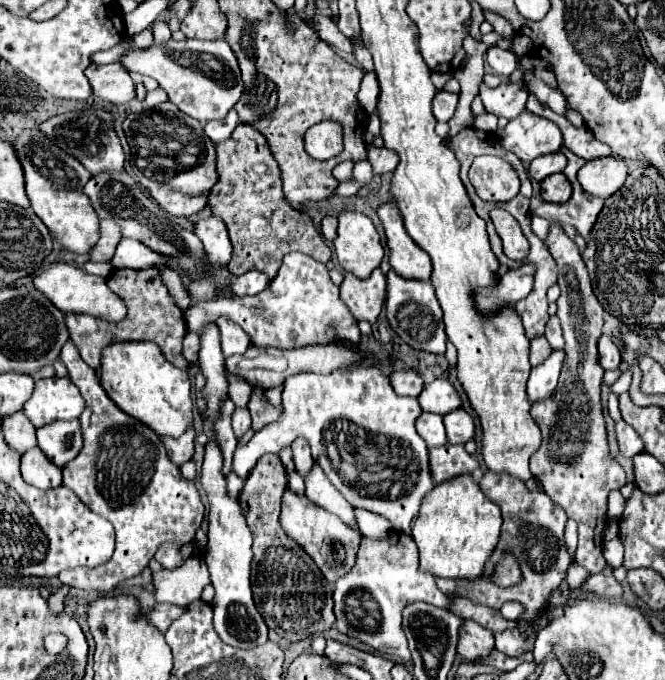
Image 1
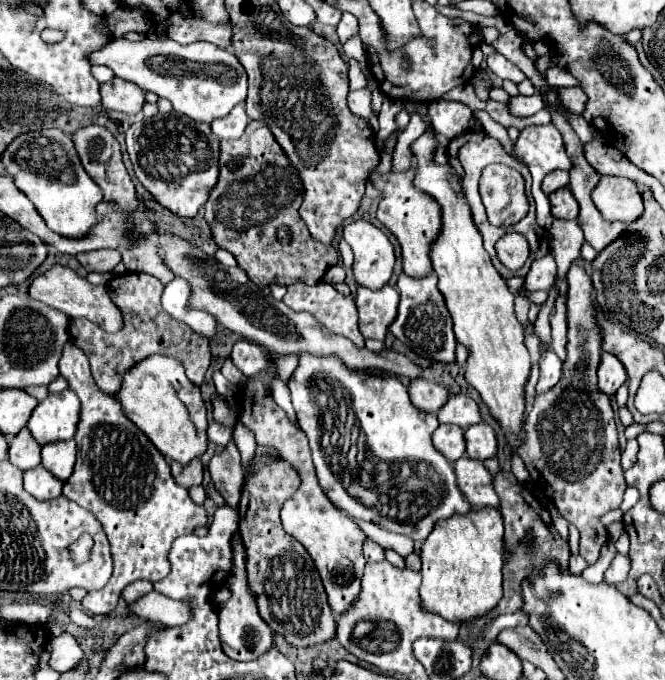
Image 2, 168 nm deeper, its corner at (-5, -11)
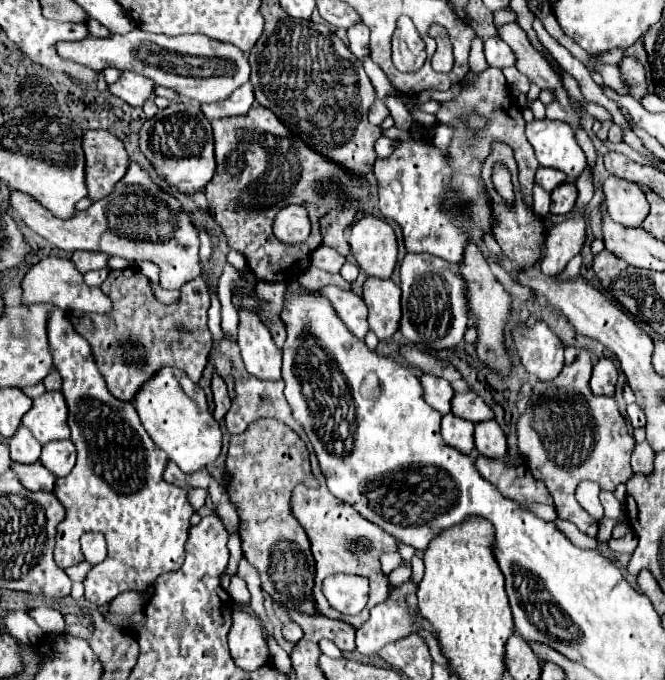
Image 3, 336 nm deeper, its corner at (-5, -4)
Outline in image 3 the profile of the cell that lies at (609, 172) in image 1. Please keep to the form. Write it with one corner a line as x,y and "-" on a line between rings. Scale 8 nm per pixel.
611,175
603,183
603,193
609,217
613,221
627,227
641,227
649,213
649,203
637,183

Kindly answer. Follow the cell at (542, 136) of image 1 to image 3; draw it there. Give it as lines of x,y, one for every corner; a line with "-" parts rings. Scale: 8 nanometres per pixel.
533,119
527,123
527,141
535,149
541,167
555,167
567,177
579,177
585,167
585,153
579,149
573,129
563,121

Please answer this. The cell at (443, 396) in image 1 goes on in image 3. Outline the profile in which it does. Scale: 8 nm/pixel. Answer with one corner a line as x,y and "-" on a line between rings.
467,391
467,393
457,393
451,401
451,413
461,417
461,419
467,419
467,421
473,421
473,423
479,423
479,421
487,421
493,417
493,411
485,405
485,401

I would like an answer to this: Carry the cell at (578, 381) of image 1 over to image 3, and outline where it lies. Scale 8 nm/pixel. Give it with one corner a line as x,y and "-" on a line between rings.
581,349
577,359
571,365
565,365
563,371
549,383
541,383
543,387
533,389
533,395
527,403
525,413
517,421
517,435
519,435
519,451
525,457
527,469
547,485
549,493
553,495
557,517
571,521
589,537
597,537
597,521
587,515
587,511
575,499
575,487
581,481
595,481
605,491
615,491
619,483
625,483
631,477
631,445
635,443
633,437
627,433
627,425
617,409
617,401
613,397
595,395
589,387
593,369
593,355
587,349

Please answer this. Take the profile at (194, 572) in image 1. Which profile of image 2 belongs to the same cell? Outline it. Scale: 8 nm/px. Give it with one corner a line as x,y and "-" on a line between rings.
155,590
137,598
135,602
127,604
127,610
133,616
139,616
139,618
151,620
151,622
161,622
165,626
177,626
177,624
183,624
183,620
191,618
187,604
171,600

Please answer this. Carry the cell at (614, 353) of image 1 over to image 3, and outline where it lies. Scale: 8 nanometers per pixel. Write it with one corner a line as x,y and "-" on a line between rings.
601,357
593,365
593,375
591,375
591,389
595,395
613,395
615,393
615,383
617,383
617,367
609,357

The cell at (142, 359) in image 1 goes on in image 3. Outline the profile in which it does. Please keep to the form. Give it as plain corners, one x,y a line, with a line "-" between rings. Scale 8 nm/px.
161,367
143,387
137,391
133,405
141,417
145,431
151,435
171,461
175,461
183,473
195,473
211,465
221,453
221,429
209,411
205,391
195,385
181,369

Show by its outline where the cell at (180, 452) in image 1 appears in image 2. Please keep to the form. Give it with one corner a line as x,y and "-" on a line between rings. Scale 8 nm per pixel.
199,458
189,462
187,466
181,466
179,462
171,462
171,474
173,474
175,484
179,484
183,488
203,484
203,464
201,464

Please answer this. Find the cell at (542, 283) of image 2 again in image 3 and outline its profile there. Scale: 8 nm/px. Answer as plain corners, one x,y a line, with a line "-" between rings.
573,211
575,219
563,221
547,233
545,253
539,261
539,269
545,275
557,275
563,271
567,261
579,255
585,241
585,219

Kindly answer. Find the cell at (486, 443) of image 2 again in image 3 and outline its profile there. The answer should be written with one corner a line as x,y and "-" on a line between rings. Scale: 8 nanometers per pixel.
495,419
475,425
475,449
491,459
503,459
507,453
507,441

